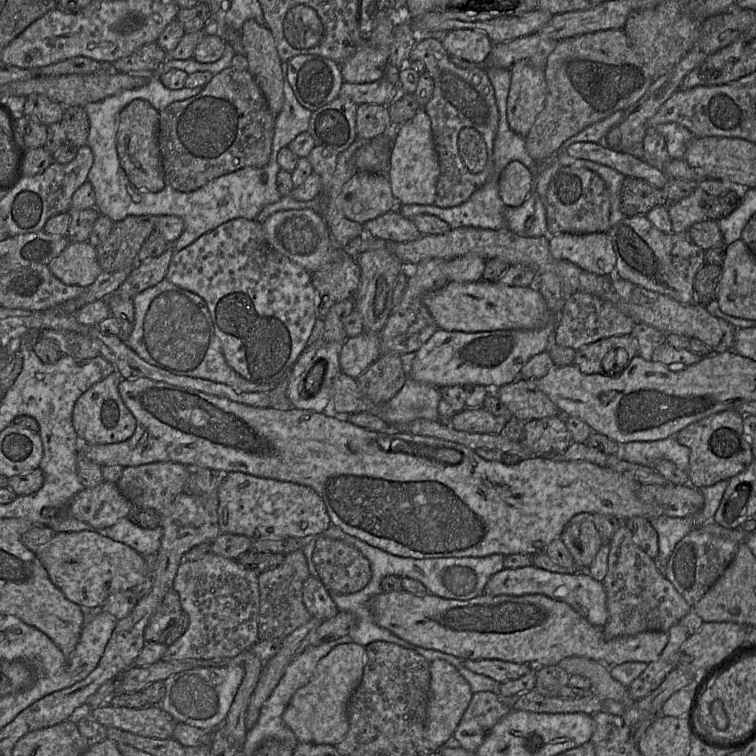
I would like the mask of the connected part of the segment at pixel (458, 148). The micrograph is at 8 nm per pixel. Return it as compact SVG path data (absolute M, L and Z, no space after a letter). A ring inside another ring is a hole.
M438 38L418 40L409 59L421 60L434 82L430 101L422 108L429 116L434 145L438 154L440 175L434 205L441 208L459 206L482 187L494 171L493 146L499 110L486 67L456 67Z

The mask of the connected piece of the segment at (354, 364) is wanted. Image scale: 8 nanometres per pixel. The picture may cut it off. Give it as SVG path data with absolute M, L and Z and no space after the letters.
M379 333L347 337L339 354L341 372L358 378L381 355Z

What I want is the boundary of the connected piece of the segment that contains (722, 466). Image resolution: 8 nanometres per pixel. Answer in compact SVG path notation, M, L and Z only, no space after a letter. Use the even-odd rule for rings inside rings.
M734 410L718 412L689 424L675 435L678 443L690 450L687 470L690 485L702 488L729 480L751 464L754 457L743 432L743 417Z

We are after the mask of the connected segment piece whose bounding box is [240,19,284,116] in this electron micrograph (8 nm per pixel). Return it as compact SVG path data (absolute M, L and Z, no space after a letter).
M249 19L240 29L248 71L261 89L270 111L277 116L284 104L283 74L275 39L270 29Z

